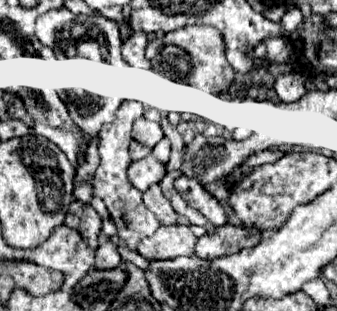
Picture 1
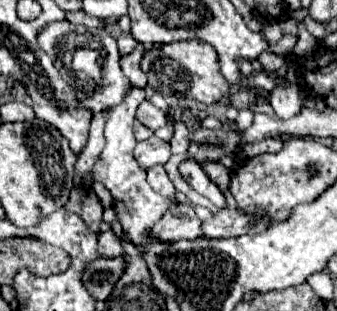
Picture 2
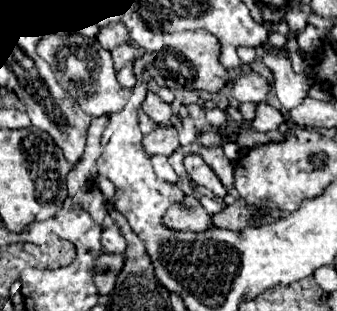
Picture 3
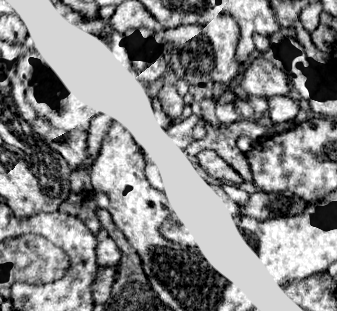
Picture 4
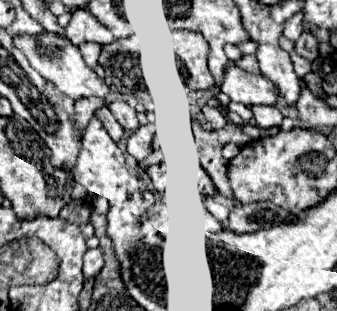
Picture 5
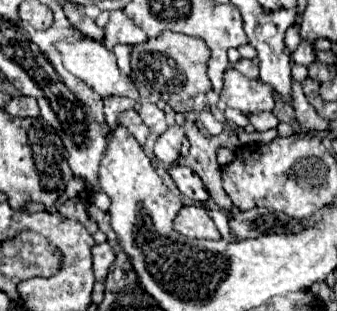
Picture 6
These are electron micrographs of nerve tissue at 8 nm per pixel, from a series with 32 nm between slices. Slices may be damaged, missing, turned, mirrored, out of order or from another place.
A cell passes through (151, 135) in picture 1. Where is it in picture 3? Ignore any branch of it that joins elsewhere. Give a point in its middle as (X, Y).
(159, 111)

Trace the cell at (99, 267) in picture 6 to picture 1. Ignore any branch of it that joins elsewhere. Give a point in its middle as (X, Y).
(107, 257)

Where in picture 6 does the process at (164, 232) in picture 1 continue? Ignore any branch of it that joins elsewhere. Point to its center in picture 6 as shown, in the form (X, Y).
(193, 222)

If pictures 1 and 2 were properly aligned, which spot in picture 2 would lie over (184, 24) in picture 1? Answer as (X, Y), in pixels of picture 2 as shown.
(181, 39)

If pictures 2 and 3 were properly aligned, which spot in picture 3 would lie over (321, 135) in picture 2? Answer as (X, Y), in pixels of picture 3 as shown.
(326, 127)

